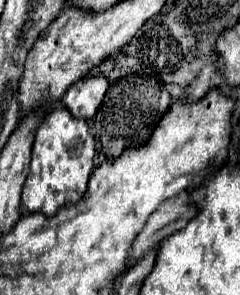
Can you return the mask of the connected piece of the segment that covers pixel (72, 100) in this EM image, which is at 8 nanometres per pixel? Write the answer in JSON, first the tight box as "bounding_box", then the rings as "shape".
{"bounding_box":[61,74,109,118],"shape":[[[103,74],[89,76],[79,80],[77,84],[69,86],[65,96],[61,98],[61,104],[71,112],[73,118],[93,118],[99,104],[103,102],[103,96],[109,88],[109,82]]]}

